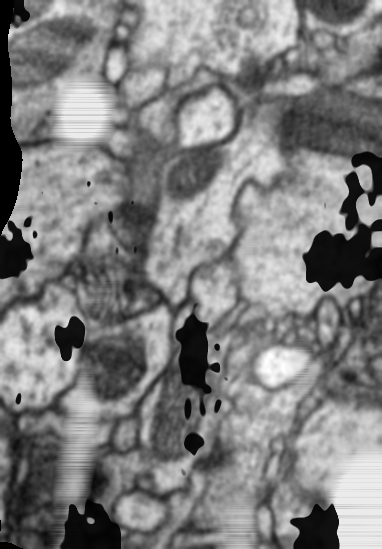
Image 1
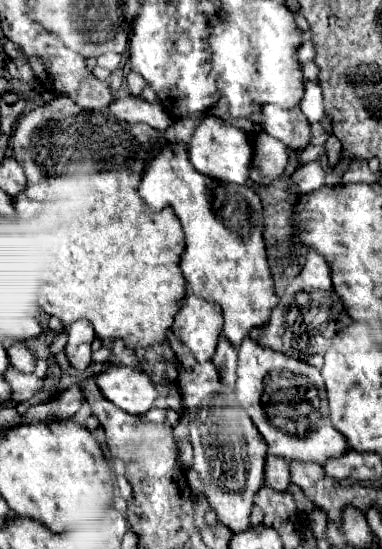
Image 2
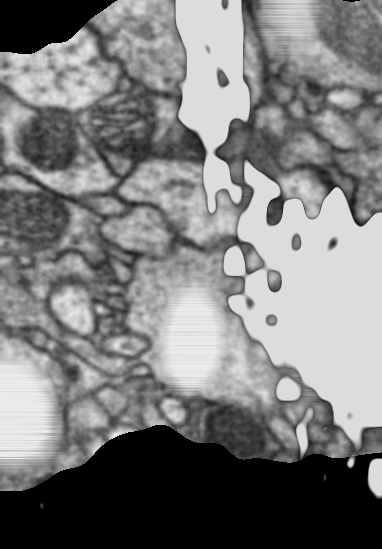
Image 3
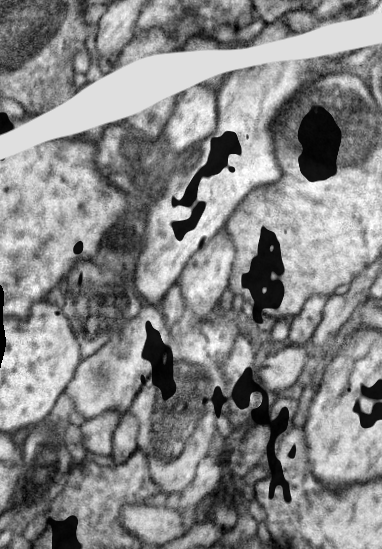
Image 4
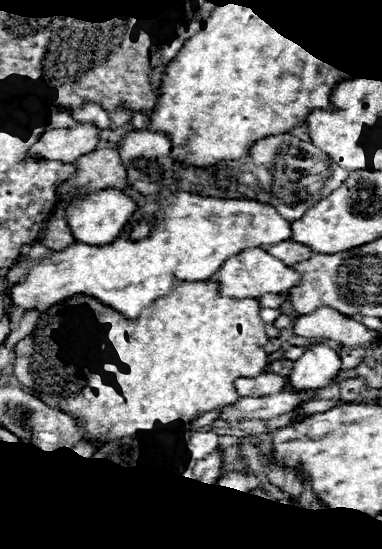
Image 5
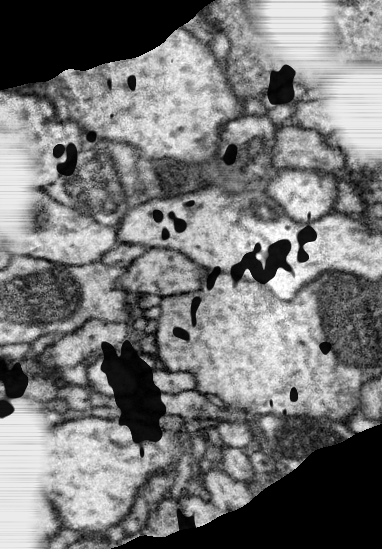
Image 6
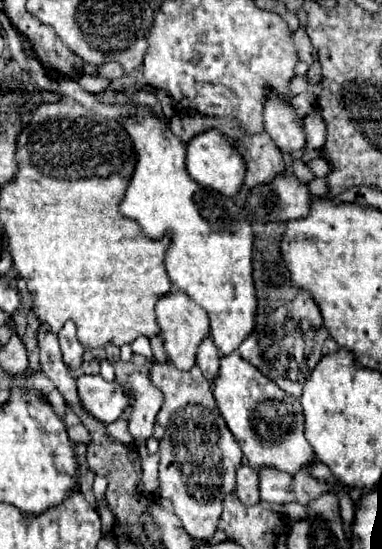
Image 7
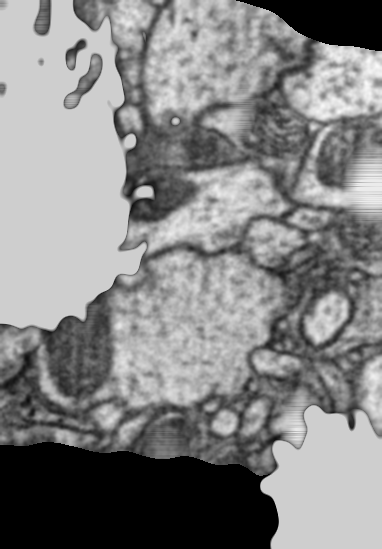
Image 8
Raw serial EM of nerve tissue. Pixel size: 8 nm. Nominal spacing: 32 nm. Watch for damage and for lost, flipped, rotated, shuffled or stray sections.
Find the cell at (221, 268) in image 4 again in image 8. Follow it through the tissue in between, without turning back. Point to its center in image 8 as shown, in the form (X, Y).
(271, 241)

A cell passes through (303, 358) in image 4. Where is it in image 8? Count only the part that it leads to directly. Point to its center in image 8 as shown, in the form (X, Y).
(327, 315)

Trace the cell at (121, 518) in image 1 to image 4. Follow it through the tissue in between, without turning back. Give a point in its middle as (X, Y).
(158, 526)

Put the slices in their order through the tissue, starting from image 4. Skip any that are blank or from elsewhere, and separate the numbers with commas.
4, 6, 5, 7, 3, 1, 2, 8

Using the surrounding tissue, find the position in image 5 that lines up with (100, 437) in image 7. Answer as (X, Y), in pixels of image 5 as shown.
(355, 371)

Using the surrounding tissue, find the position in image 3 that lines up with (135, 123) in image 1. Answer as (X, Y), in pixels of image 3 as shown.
(291, 125)

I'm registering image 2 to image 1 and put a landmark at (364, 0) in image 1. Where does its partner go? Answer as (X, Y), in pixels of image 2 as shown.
(68, 19)

